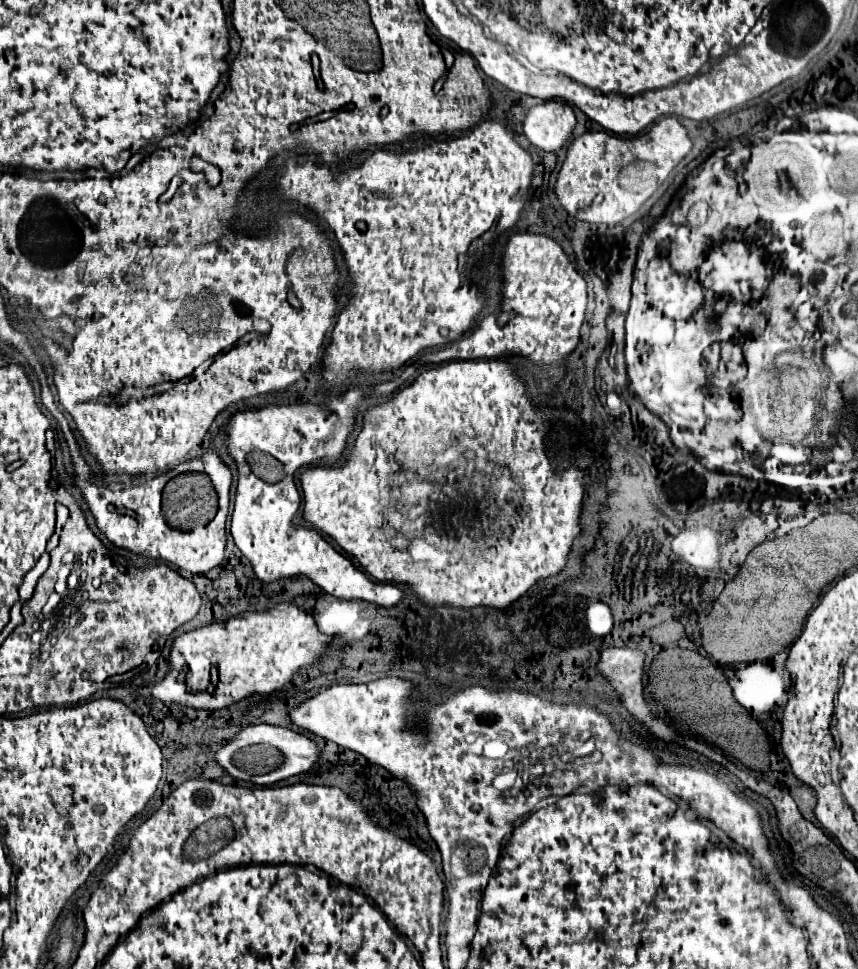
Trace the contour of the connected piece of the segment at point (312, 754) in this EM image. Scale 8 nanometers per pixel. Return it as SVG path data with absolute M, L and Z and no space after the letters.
M258 724L258 726L248 726L248 728L240 730L232 738L232 742L222 746L214 754L214 760L236 780L268 786L268 784L276 784L280 780L286 780L290 776L310 770L314 766L314 762L318 760L318 748L310 738L306 738L290 728Z

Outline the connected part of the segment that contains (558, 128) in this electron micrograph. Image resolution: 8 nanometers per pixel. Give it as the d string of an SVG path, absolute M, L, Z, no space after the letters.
M544 102L526 114L524 134L544 152L558 152L568 144L576 126L574 110L566 102Z

